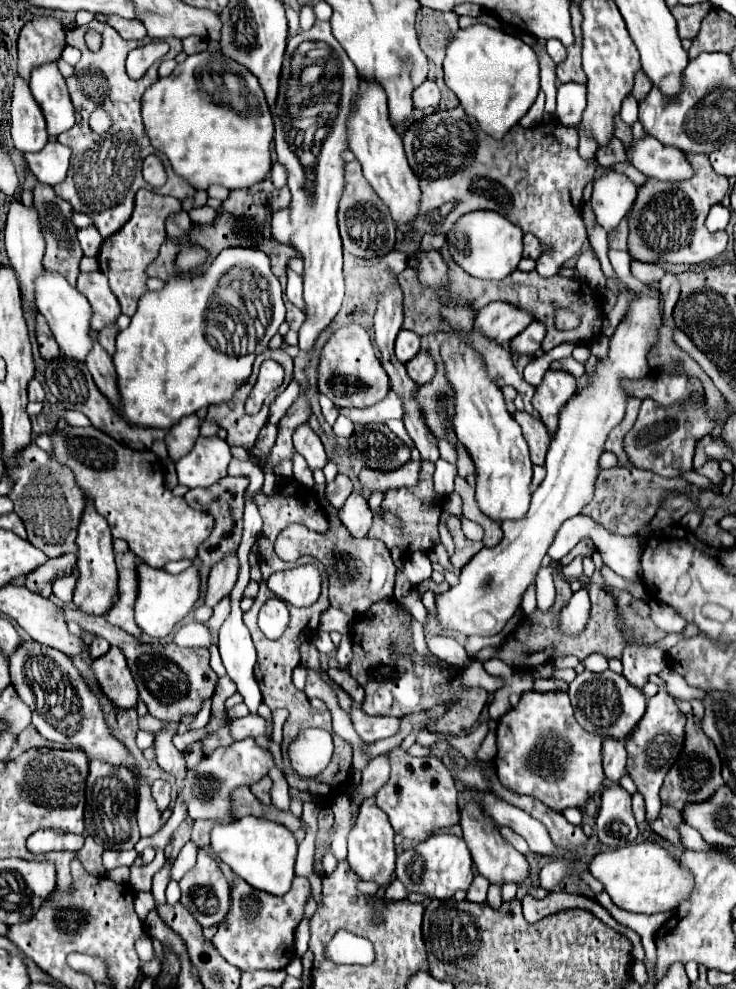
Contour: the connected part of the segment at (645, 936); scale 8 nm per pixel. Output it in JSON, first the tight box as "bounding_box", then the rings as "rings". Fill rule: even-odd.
{"bounding_box":[596,893,674,965],"rings":[[[600,893],[596,895],[598,901],[610,909],[612,917],[622,923],[622,925],[628,925],[632,929],[636,929],[636,933],[640,933],[642,937],[642,945],[644,945],[645,956],[648,961],[654,965],[656,962],[656,945],[654,936],[656,929],[662,927],[662,923],[666,923],[666,919],[670,919],[674,915],[674,911],[664,911],[664,913],[654,913],[654,915],[642,915],[642,913],[630,913],[630,911],[624,911],[624,909],[618,909],[612,899],[608,897],[608,893]]]}

